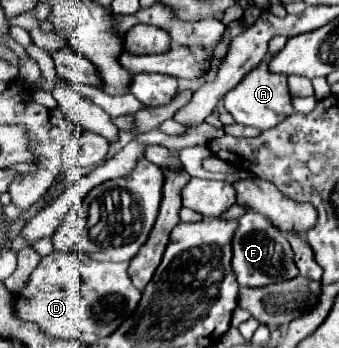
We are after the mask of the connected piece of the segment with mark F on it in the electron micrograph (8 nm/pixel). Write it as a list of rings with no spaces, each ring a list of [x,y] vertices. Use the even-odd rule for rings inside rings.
[[[247,211],[239,219],[239,227],[233,237],[233,271],[241,287],[263,287],[279,281],[289,281],[299,275],[299,269],[293,261],[293,249],[283,231],[259,211]]]

